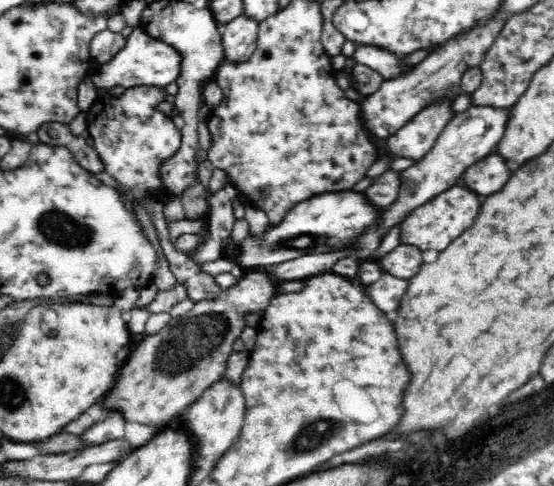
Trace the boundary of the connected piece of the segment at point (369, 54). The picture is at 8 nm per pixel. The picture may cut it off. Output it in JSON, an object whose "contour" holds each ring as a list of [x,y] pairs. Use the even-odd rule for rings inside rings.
{"contour":[[[358,45],[353,54],[354,62],[357,65],[364,65],[374,69],[382,75],[384,80],[389,80],[410,71],[406,66],[406,55],[396,55],[387,49],[380,49],[373,45]]]}

